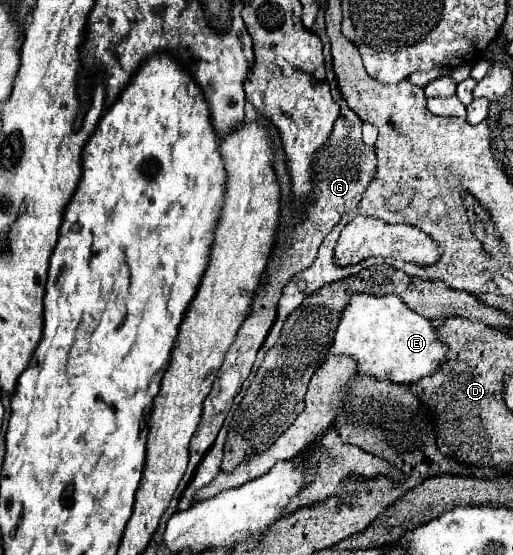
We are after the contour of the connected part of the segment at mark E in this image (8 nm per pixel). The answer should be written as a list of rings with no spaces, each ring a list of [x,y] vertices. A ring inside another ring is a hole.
[[[353,295],[345,309],[341,311],[341,319],[337,325],[337,333],[331,345],[331,351],[337,355],[351,355],[357,361],[359,375],[371,375],[377,379],[389,379],[393,383],[415,383],[423,377],[433,375],[447,361],[447,345],[439,341],[437,327],[433,321],[411,311],[399,295]]]

